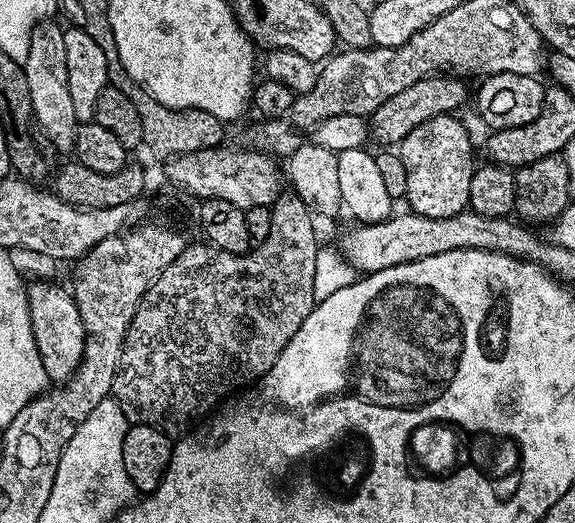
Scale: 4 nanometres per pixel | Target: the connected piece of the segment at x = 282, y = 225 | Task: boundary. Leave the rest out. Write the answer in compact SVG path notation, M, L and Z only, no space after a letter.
M291 190L281 191L280 196L270 207L272 209L270 234L251 250L241 254L214 248L207 242L189 243L182 250L182 254L178 254L178 258L174 258L174 262L170 262L170 266L166 266L166 270L162 270L162 274L150 286L144 299L140 301L138 310L128 327L128 333L120 351L118 370L112 383L112 396L122 406L124 417L132 424L149 424L169 434L183 433L187 429L184 427L191 420L199 421L201 419L199 416L203 412L211 413L225 398L231 397L233 393L245 386L255 385L261 376L265 376L270 370L270 366L274 366L274 362L278 362L278 354L282 354L282 350L286 350L286 342L290 342L290 338L294 338L294 334L298 334L298 326L302 326L302 322L306 322L306 318L316 307L318 301L314 294L314 266L316 265L318 243L316 244L316 228L312 225L313 213Z

